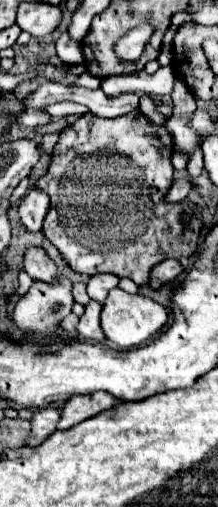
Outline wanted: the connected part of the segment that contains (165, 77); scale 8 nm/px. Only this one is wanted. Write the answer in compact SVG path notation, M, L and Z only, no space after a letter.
M162 66L152 75L146 73L145 70L140 70L140 72L110 76L102 80L102 90L108 96L137 93L147 94L155 99L170 94L172 86L174 86L174 76L172 76L170 66Z

